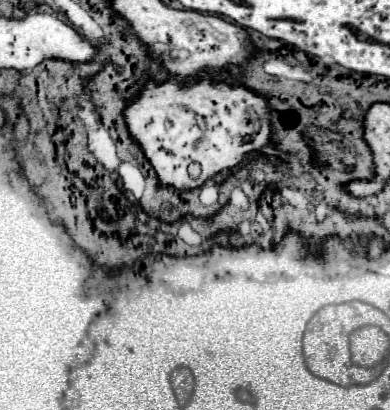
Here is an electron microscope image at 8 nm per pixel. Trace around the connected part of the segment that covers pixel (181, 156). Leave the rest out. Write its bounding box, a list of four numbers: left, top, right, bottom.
[126,82,270,190]

